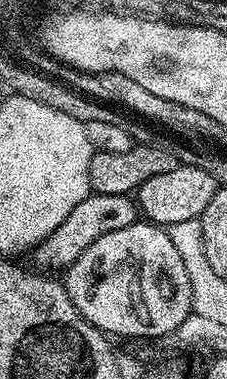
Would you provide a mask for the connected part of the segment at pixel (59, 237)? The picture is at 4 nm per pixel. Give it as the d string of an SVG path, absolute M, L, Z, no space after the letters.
M91 192L84 200L80 200L80 204L76 204L76 208L72 208L72 212L64 219L64 224L60 224L60 228L56 228L52 236L48 236L39 246L29 251L29 265L38 272L65 271L84 251L92 248L92 244L96 244L100 236L108 236L108 232L128 228L132 223L139 221L139 218L138 203L131 195L108 196Z

